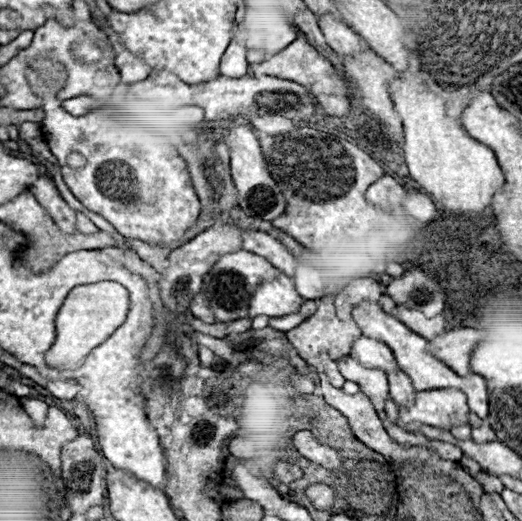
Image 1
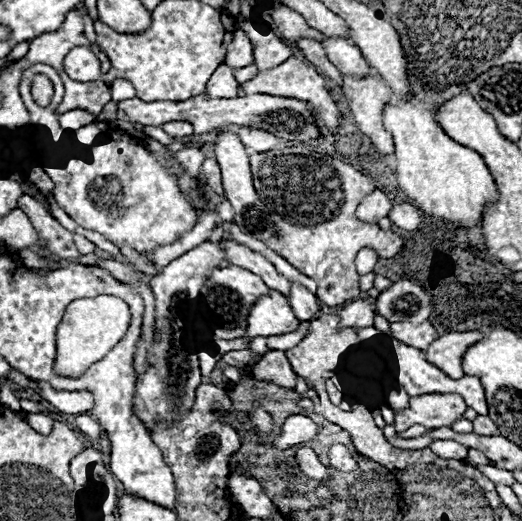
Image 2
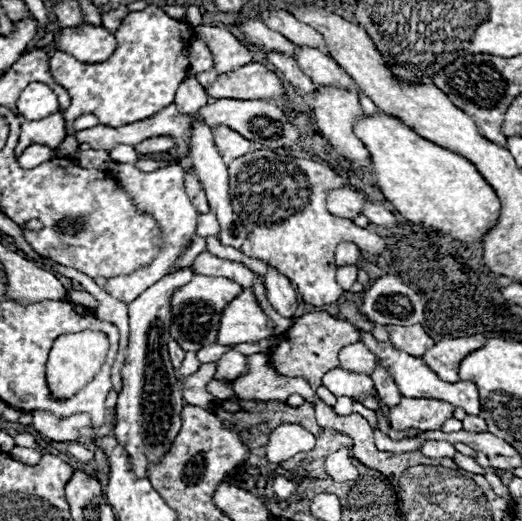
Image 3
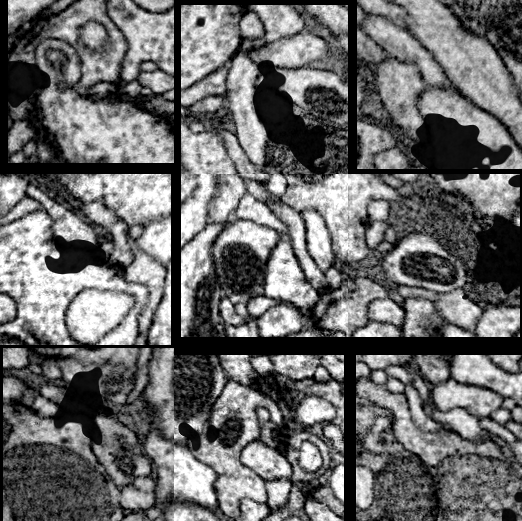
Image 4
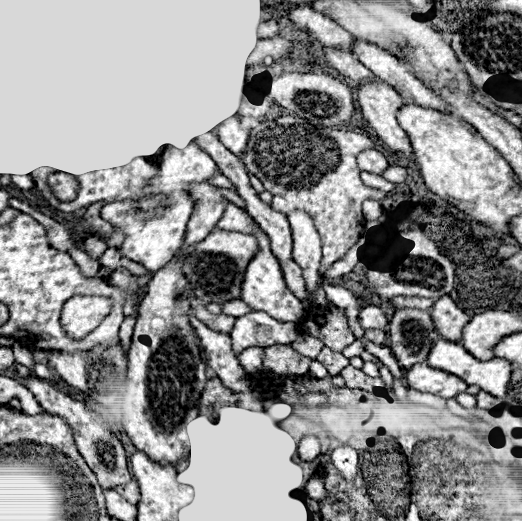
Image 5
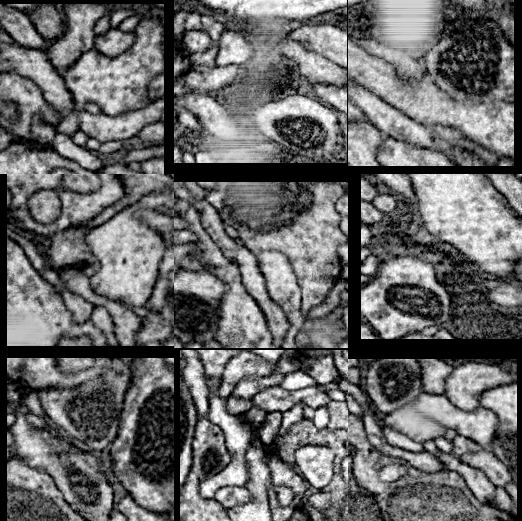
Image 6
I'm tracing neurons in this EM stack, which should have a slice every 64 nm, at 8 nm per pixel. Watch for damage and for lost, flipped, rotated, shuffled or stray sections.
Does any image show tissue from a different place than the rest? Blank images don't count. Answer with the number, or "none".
none

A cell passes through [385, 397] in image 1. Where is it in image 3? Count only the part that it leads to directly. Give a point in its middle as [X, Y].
[341, 383]

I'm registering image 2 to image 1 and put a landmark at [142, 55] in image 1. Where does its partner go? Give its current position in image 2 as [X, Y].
[130, 73]

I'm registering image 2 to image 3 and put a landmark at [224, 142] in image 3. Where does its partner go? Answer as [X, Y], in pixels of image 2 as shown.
[247, 134]

